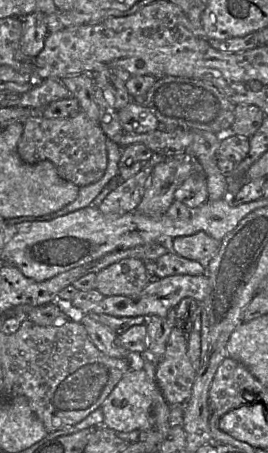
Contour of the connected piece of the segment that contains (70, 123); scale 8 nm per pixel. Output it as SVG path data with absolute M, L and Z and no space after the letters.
M83 111L67 118L31 117L24 124L17 151L25 163L51 161L59 176L77 186L87 186L98 181L107 168L107 137L98 125Z

